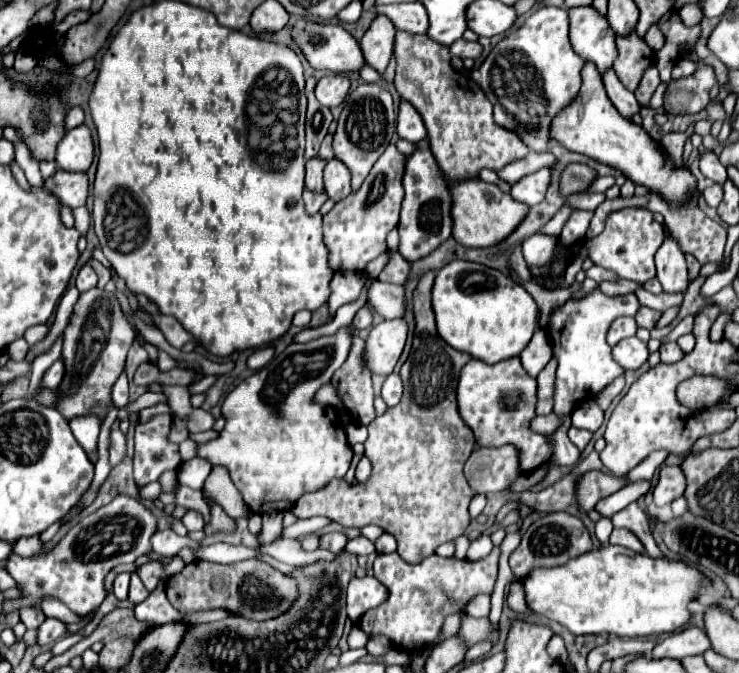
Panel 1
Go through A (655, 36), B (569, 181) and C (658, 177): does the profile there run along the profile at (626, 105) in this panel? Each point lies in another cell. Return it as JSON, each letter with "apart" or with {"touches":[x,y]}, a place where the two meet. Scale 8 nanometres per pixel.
{"A":"apart","B":"apart","C":{"touches":[611,101]}}

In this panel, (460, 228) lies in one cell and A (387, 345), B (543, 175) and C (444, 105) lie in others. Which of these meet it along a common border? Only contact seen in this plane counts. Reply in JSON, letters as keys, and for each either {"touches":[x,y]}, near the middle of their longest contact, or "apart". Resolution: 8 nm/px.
{"A":"apart","B":{"touches":[518,201]},"C":{"touches":[464,181]}}

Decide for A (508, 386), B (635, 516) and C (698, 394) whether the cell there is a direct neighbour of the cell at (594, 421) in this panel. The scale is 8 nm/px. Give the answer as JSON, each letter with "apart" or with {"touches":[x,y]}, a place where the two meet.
{"A":"apart","B":"apart","C":"apart"}

